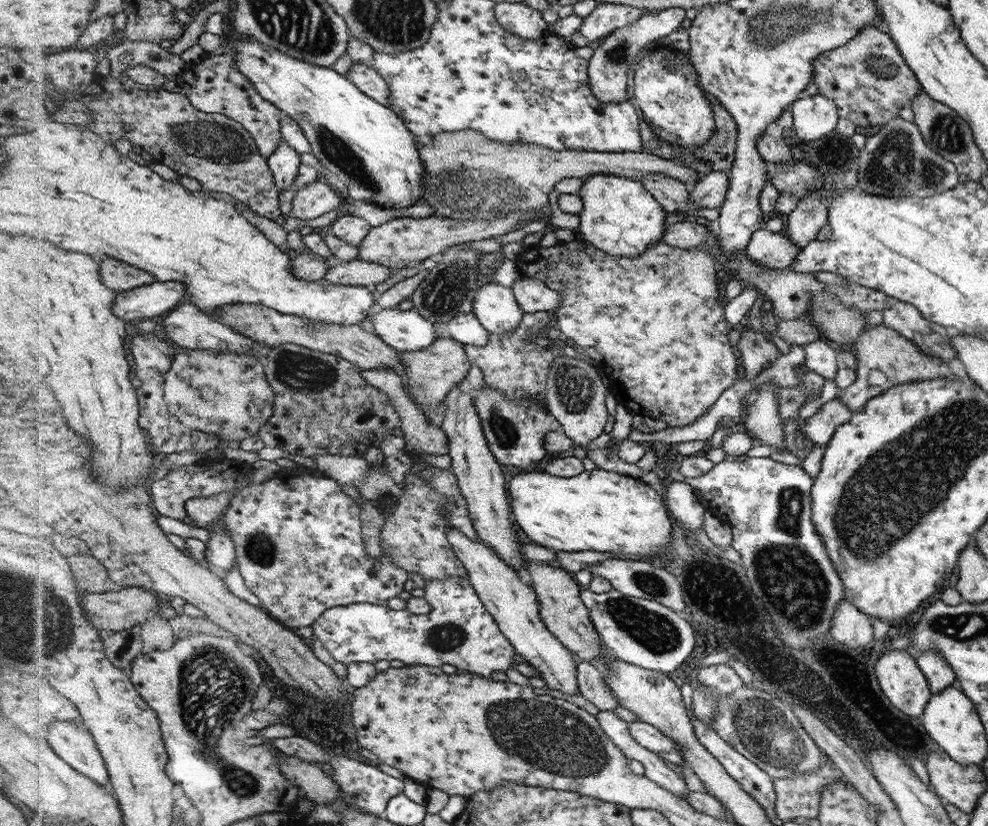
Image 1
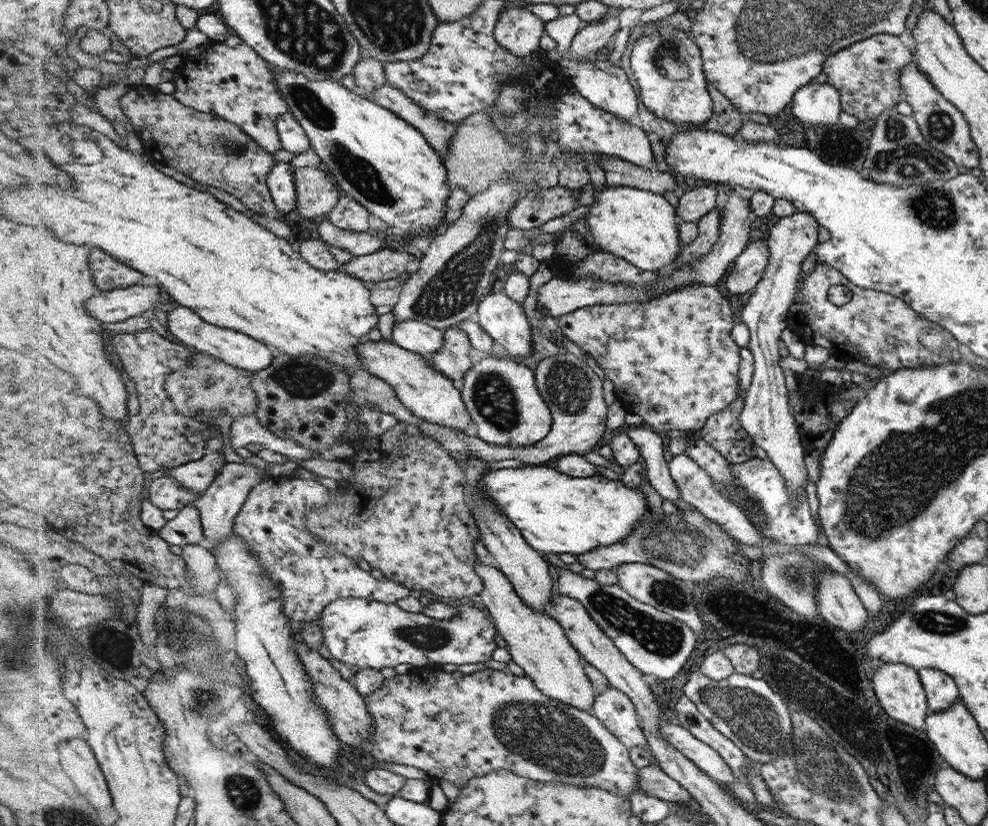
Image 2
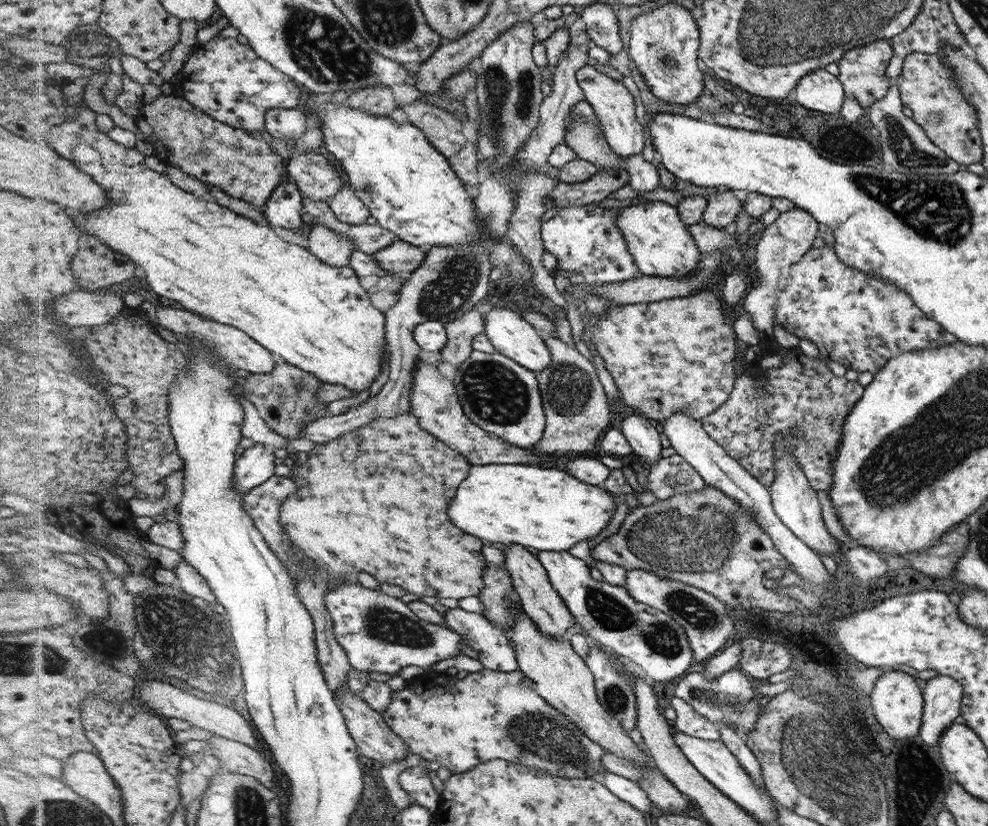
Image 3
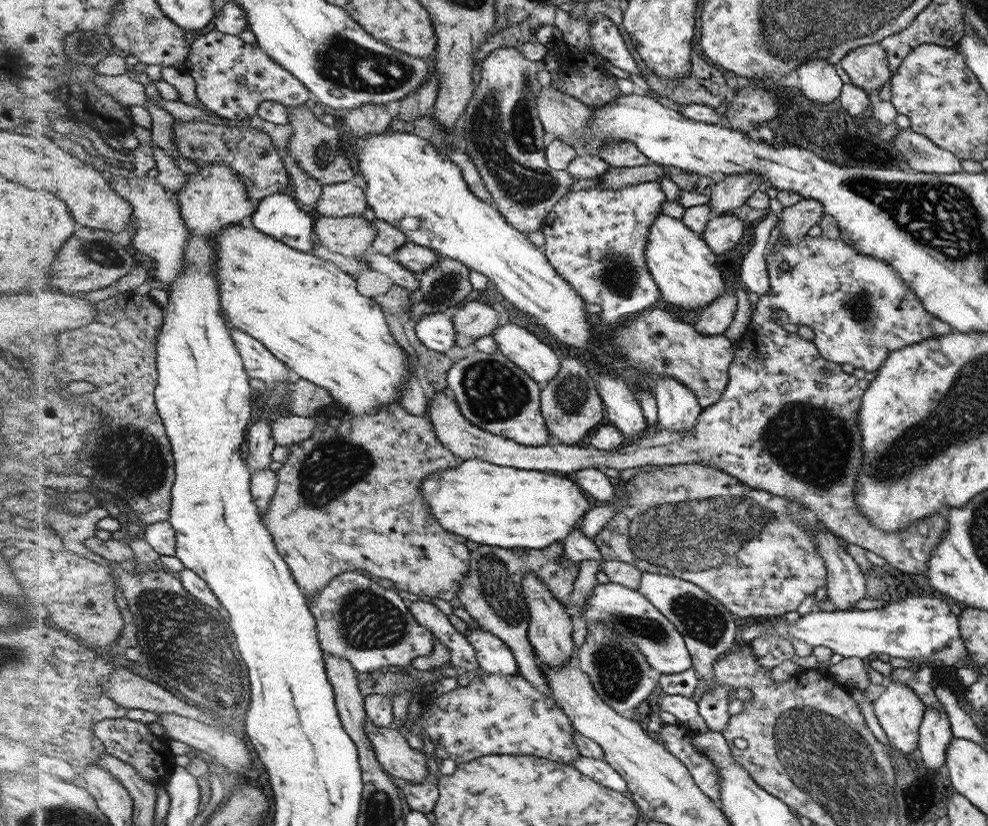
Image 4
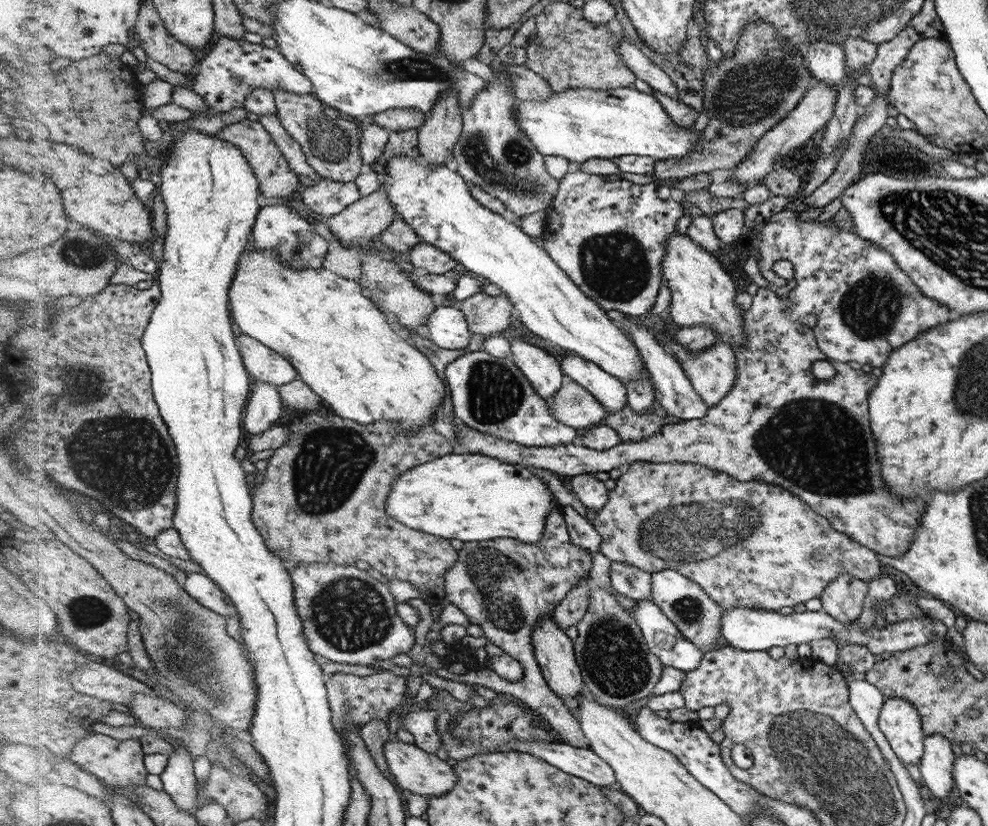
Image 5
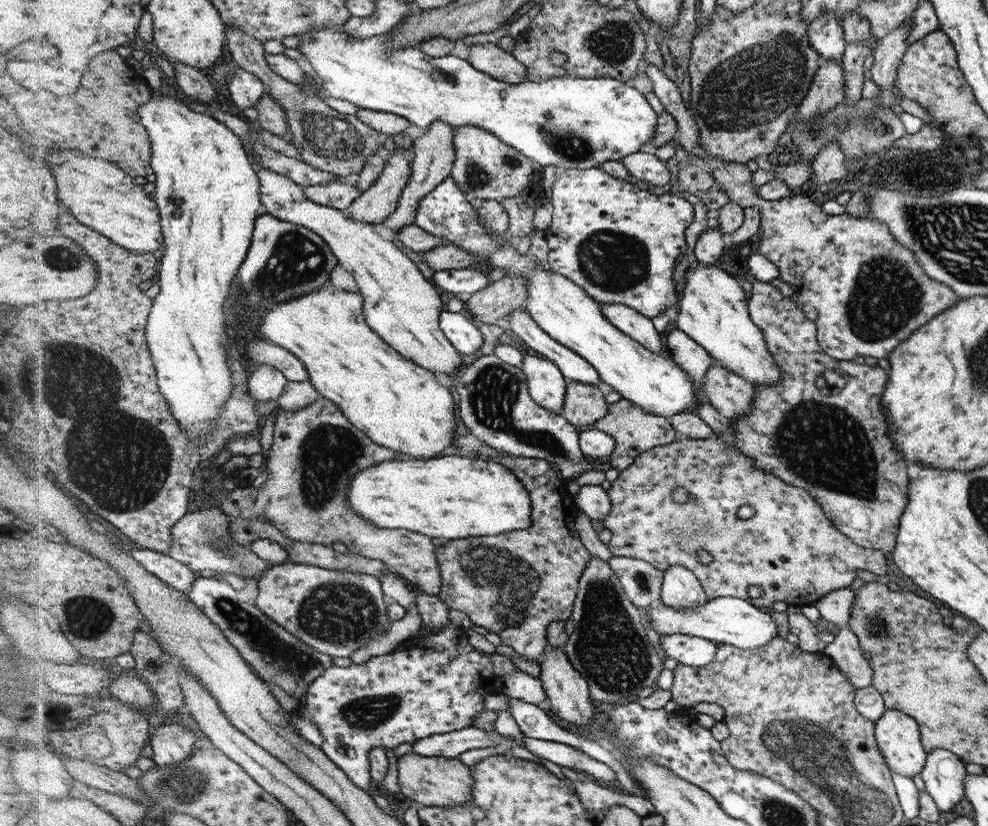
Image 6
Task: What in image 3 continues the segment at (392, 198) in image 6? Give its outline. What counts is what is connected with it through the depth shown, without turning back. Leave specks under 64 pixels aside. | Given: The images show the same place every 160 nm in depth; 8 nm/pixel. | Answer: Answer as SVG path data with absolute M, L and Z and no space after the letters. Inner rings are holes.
M314 225L307 238L307 249L330 266L348 265L353 250L357 249L349 236L334 232L328 226Z

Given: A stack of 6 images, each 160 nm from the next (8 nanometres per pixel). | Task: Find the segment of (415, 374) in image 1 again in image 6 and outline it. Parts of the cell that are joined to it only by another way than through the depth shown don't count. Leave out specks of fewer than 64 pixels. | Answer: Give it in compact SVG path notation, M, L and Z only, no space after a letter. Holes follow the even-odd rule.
M506 274L501 281L467 297L466 313L477 316L484 324L504 324L513 310L524 306L526 297L527 280Z

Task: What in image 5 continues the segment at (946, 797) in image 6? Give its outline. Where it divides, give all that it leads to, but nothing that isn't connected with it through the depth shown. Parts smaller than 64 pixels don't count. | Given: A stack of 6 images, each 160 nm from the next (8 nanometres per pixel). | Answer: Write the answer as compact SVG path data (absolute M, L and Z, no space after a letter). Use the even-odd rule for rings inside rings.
M929 734L925 735L925 754L918 762L922 775L922 784L926 794L932 792L936 798L944 798L948 796L952 788L955 786L953 779L953 766L955 756L952 749L951 742L948 737L943 734Z

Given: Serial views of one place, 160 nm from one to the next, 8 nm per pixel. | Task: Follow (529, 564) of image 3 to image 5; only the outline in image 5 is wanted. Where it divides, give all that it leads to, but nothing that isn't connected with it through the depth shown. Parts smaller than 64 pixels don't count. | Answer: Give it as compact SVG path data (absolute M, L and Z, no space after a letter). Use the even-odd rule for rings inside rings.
M553 615L542 617L537 622L536 632L533 634L533 650L536 652L537 662L547 682L551 686L550 690L558 695L564 702L566 698L578 698L582 696L582 677L581 667L577 662L576 651L574 651L573 639L562 630Z

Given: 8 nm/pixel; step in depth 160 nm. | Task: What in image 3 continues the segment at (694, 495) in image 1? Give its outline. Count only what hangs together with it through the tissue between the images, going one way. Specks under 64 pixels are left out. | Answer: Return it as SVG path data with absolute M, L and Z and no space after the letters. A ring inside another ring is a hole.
M632 412L624 416L620 428L634 453L651 467L661 460L660 453L663 447L660 432L652 426L650 420Z

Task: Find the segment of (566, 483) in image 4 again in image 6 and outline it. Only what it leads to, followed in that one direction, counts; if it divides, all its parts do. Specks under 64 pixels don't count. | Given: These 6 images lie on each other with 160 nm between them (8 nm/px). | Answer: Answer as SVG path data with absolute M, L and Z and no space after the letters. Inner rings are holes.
M449 452L430 460L382 462L382 466L372 466L354 478L350 506L383 529L418 530L420 534L449 541L524 530L531 525L533 500L529 490L510 471L496 462L470 460Z

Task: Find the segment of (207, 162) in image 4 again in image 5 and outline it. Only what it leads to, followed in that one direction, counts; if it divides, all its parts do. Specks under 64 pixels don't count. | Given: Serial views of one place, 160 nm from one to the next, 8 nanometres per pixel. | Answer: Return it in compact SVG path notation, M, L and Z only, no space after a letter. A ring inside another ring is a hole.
M254 117L246 119L238 124L227 126L218 138L237 144L242 152L249 158L250 164L254 167L257 177L261 182L263 194L268 198L279 198L292 194L292 192L301 190L301 179L289 166L289 161L282 154L282 149L277 145L272 133Z

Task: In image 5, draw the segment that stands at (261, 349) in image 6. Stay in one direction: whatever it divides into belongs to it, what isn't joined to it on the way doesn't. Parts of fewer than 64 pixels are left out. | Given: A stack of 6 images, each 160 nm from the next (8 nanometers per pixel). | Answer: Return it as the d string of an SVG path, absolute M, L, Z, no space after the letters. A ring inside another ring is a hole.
M249 334L237 338L247 369L254 380L276 386L288 384L299 378L297 370L282 354Z

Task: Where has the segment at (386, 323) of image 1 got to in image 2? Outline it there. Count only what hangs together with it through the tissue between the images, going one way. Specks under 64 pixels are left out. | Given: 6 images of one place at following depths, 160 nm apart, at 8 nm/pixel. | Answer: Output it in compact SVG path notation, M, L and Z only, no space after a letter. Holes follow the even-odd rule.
M404 319L394 323L392 342L404 350L429 357L445 344L444 330L416 319Z

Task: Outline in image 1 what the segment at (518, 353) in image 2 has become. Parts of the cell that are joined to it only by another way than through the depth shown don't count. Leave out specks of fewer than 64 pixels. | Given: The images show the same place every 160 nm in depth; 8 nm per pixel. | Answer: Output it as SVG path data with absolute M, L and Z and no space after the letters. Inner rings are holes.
M500 283L483 285L472 301L472 312L492 334L509 333L521 324L522 312L510 287Z

